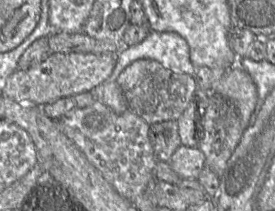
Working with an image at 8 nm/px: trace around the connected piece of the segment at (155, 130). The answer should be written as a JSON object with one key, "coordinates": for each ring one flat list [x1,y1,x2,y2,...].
{"coordinates":[[167,120,150,125,149,139,157,160,168,162,181,145,177,120]]}

